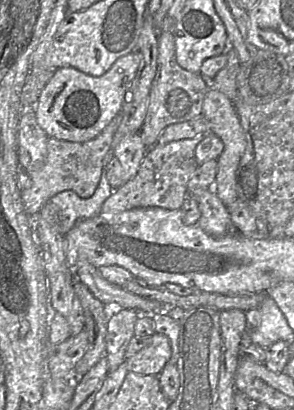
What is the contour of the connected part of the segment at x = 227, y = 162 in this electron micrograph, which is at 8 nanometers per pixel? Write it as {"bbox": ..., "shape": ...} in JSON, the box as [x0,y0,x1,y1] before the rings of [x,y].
{"bbox":[201,88,245,206],"shape":[[[209,88],[204,98],[201,116],[206,118],[209,122],[210,127],[208,133],[215,134],[222,142],[221,153],[216,158],[216,178],[209,188],[214,191],[221,201],[227,206],[238,200],[234,185],[234,173],[237,162],[245,149],[245,137],[240,124],[240,119],[231,100],[222,92]]]}

